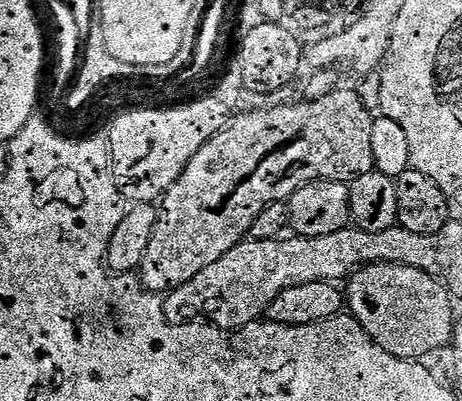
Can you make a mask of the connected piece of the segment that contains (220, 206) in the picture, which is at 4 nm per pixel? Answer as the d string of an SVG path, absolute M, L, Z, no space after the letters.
M331 90L328 95L313 98L314 100L308 101L307 104L278 104L275 108L258 108L255 112L246 112L243 116L236 117L235 120L233 117L225 128L221 128L213 138L204 142L204 146L200 146L200 150L196 150L196 158L192 158L192 162L188 162L184 174L180 174L178 181L166 191L160 201L156 230L152 234L152 242L148 242L148 250L144 254L140 269L140 279L145 287L155 294L169 294L174 289L184 286L184 282L192 282L192 278L196 278L196 274L200 274L200 270L205 270L207 266L212 266L212 262L224 258L224 254L228 254L228 250L232 250L241 240L250 236L250 227L254 225L256 218L260 218L260 214L264 214L266 205L289 201L291 194L300 190L300 186L317 180L349 182L355 180L360 174L375 171L372 156L372 126L375 117L365 108L364 102L354 90L338 91Z

